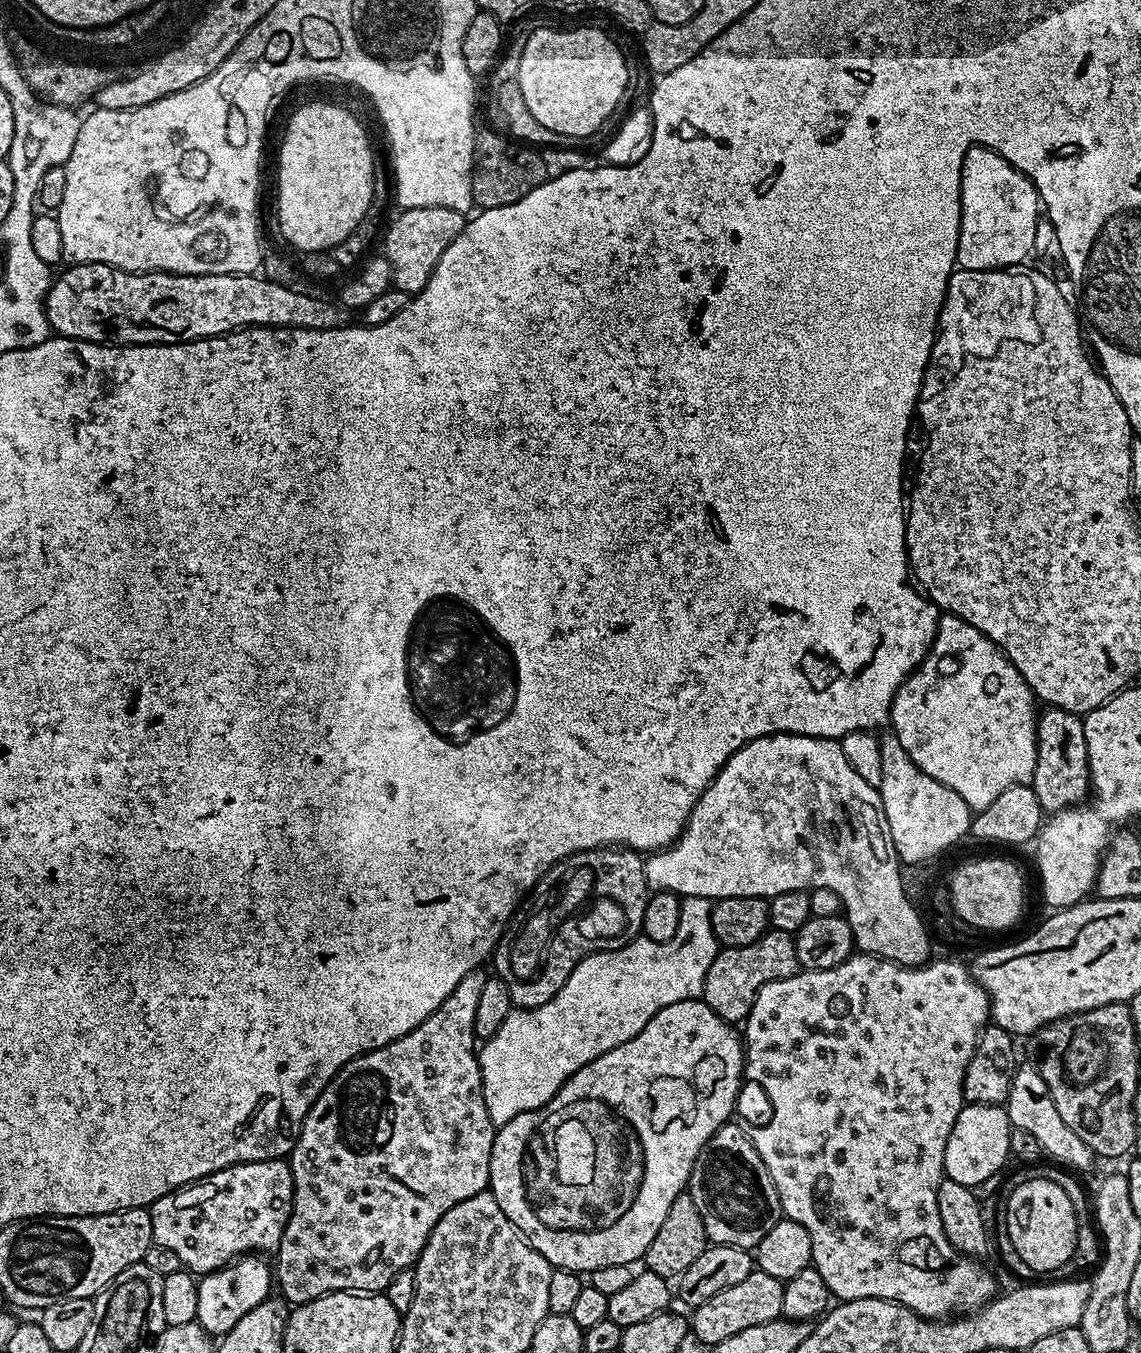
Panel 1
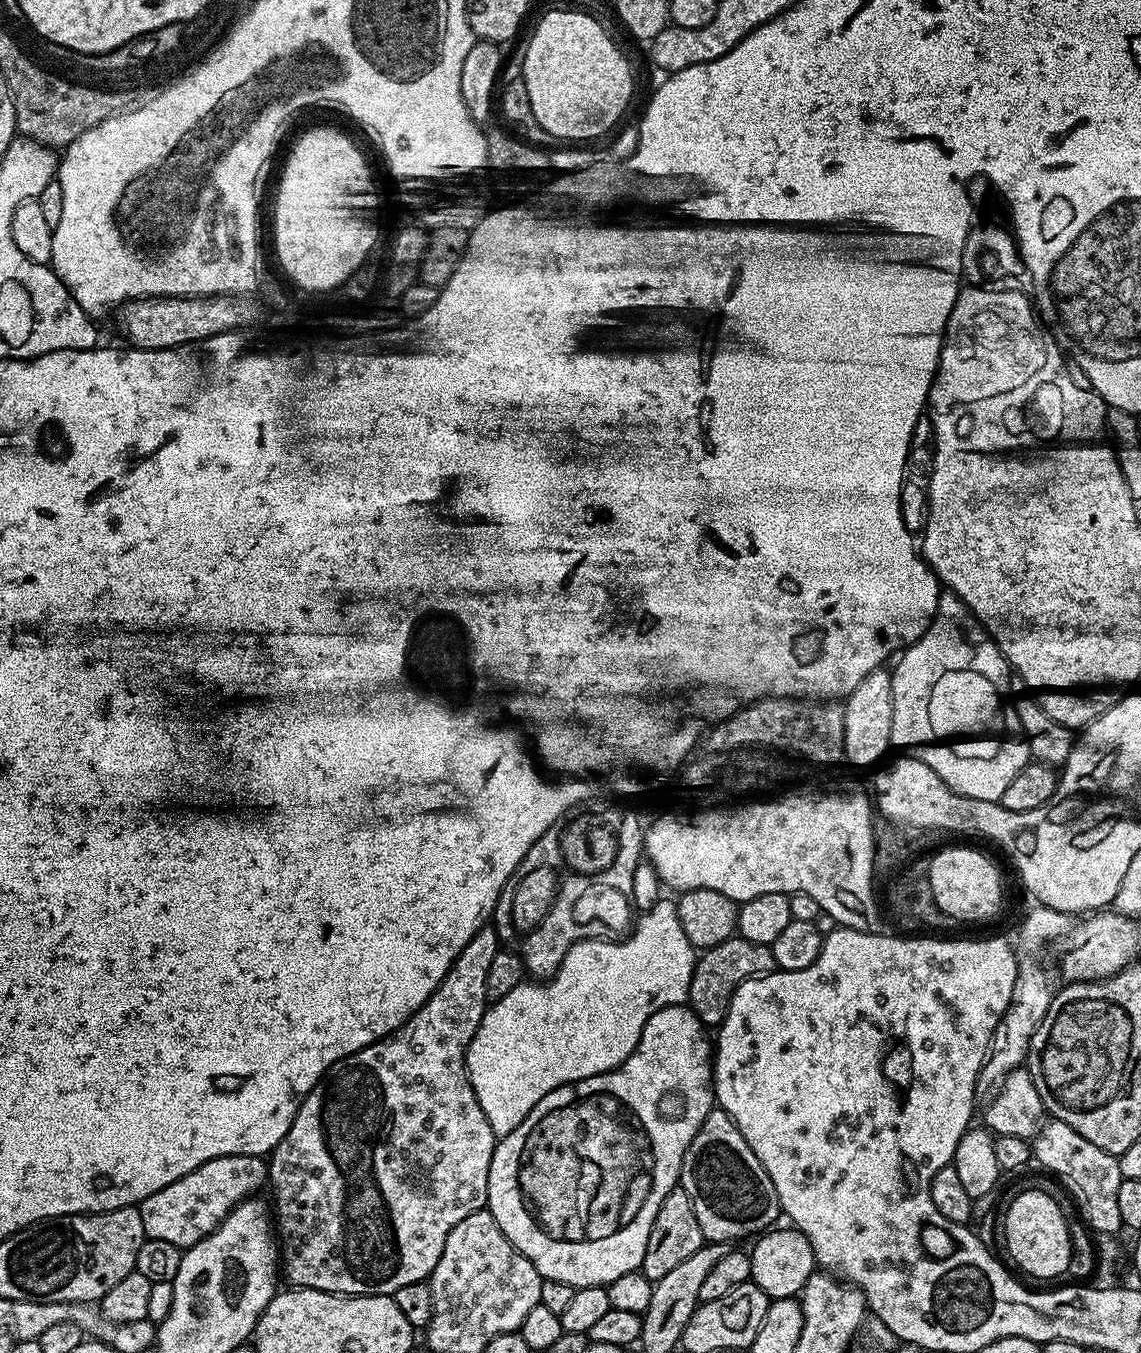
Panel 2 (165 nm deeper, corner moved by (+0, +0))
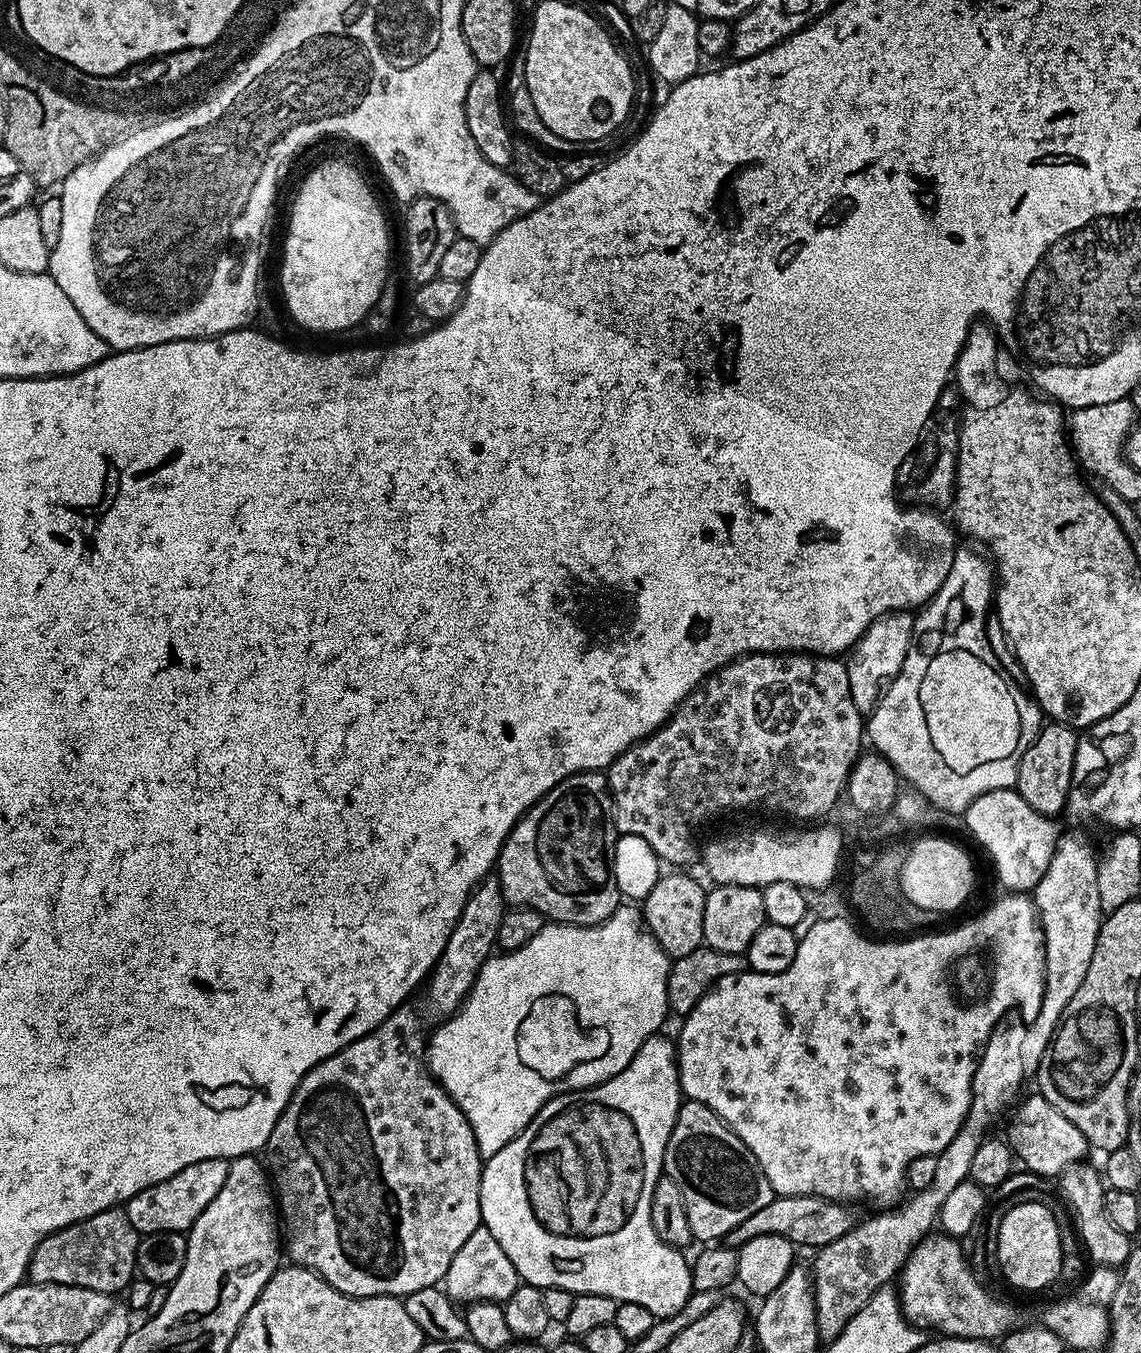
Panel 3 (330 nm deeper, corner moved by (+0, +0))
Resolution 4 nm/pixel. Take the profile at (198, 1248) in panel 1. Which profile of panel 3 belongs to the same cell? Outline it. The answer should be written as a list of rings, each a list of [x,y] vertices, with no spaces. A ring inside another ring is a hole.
[[[203,1160],[186,1166],[186,1170],[178,1170],[174,1178],[166,1178],[166,1182],[158,1182],[130,1198],[126,1211],[130,1218],[130,1226],[141,1234],[150,1232],[182,1232],[187,1233],[194,1222],[218,1198],[218,1190],[222,1190],[222,1182],[226,1182],[229,1161]]]

